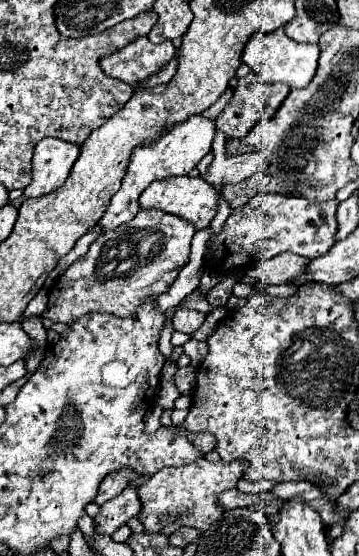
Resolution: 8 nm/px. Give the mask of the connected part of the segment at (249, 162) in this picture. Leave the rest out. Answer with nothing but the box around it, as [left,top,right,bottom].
[205,130,269,188]

